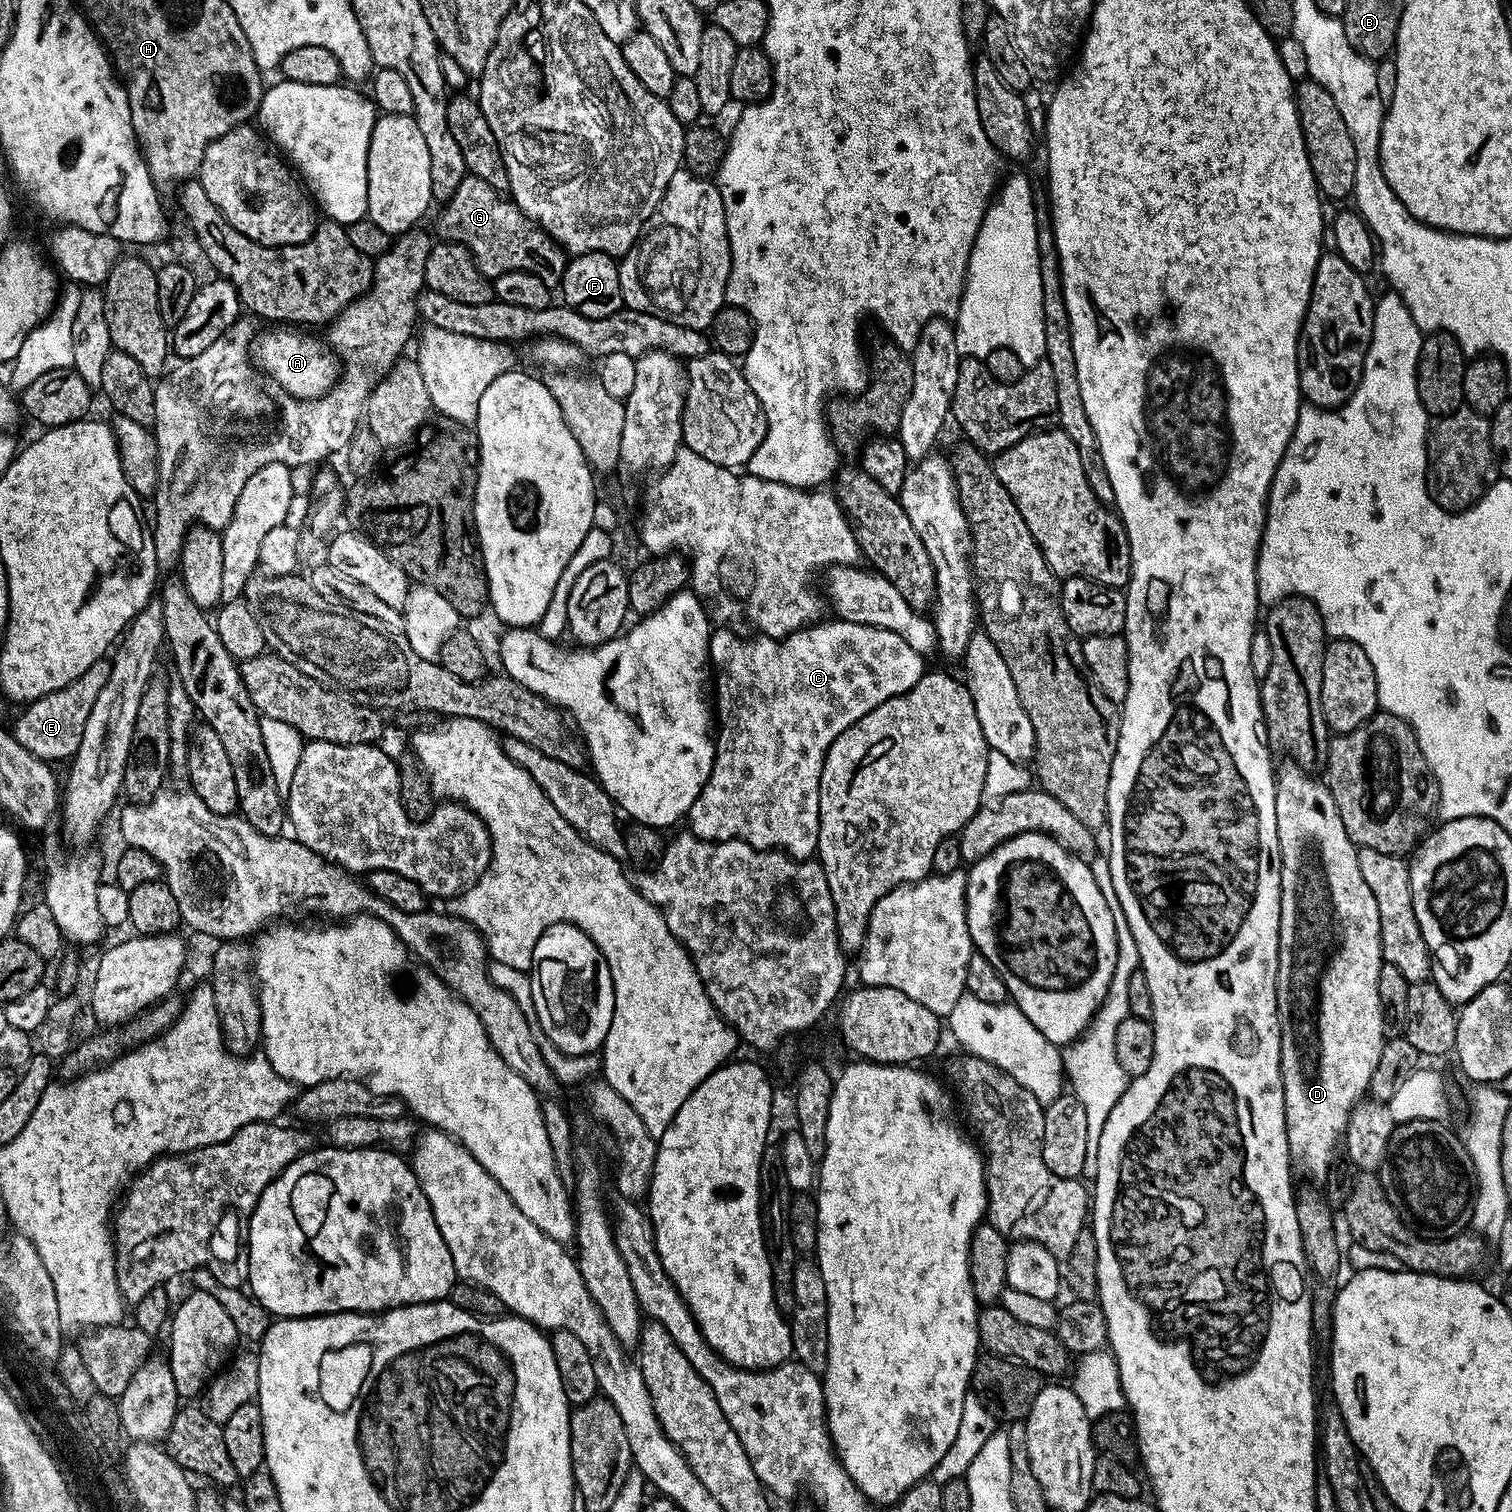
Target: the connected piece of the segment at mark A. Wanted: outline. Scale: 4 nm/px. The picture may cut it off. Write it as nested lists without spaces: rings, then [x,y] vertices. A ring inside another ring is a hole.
[[[280,326],[277,332],[264,332],[255,337],[254,360],[261,372],[269,375],[297,400],[316,400],[336,384],[342,368],[323,339],[303,336],[303,331]]]

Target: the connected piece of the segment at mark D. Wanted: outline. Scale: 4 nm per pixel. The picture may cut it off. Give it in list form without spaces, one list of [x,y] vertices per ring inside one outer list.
[[[1288,762],[1284,769],[1279,769],[1276,776],[1276,817],[1278,818],[1278,846],[1280,847],[1280,949],[1278,950],[1278,978],[1276,979],[1276,997],[1278,998],[1278,1018],[1280,1019],[1280,1069],[1282,1070],[1282,1086],[1284,1087],[1284,1117],[1286,1118],[1286,1134],[1288,1150],[1293,1157],[1300,1157],[1300,1168],[1312,1180],[1323,1181],[1327,1170],[1334,1164],[1332,1155],[1336,1147],[1341,1147],[1344,1133],[1348,1131],[1348,1119],[1361,1100],[1365,1099],[1372,1083],[1374,1066],[1378,1066],[1378,1058],[1384,1049],[1384,1011],[1378,998],[1378,974],[1382,957],[1380,954],[1380,919],[1378,918],[1378,902],[1374,902],[1374,894],[1370,894],[1370,886],[1366,886],[1366,878],[1362,878],[1362,870],[1358,870],[1357,847],[1346,834],[1346,826],[1342,826],[1342,818],[1338,814],[1338,806],[1334,806],[1334,798],[1330,794],[1327,783],[1323,779],[1315,780],[1312,774],[1295,762]]]

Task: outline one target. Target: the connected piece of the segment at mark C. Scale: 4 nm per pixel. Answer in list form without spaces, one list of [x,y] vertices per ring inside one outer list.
[[[831,619],[813,622],[808,627],[800,628],[797,632],[792,632],[783,638],[773,638],[760,634],[755,637],[757,640],[747,640],[746,637],[735,636],[732,632],[713,631],[711,633],[708,642],[708,659],[711,671],[714,673],[714,712],[718,717],[718,731],[714,736],[716,757],[712,760],[710,778],[706,778],[706,786],[702,786],[694,806],[690,806],[686,817],[687,827],[698,838],[713,842],[717,840],[745,840],[752,848],[787,852],[795,860],[806,860],[817,855],[818,826],[820,825],[820,815],[818,814],[820,779],[824,769],[824,756],[828,752],[828,748],[834,742],[834,738],[838,738],[838,734],[842,734],[842,730],[846,730],[858,718],[870,714],[872,708],[915,688],[916,683],[922,679],[926,671],[925,657],[916,653],[914,646],[902,642],[902,638],[898,638],[898,634],[874,626],[855,624],[849,620]]]

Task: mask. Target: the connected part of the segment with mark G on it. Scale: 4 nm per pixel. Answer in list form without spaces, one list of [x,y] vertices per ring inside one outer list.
[[[464,176],[462,186],[458,186],[456,193],[441,207],[444,208],[440,212],[443,239],[463,244],[483,276],[495,278],[522,270],[538,274],[548,288],[559,289],[566,263],[564,249],[543,230],[538,231],[536,223],[515,202],[508,198],[500,200],[500,196],[490,182],[482,182],[477,176]]]

